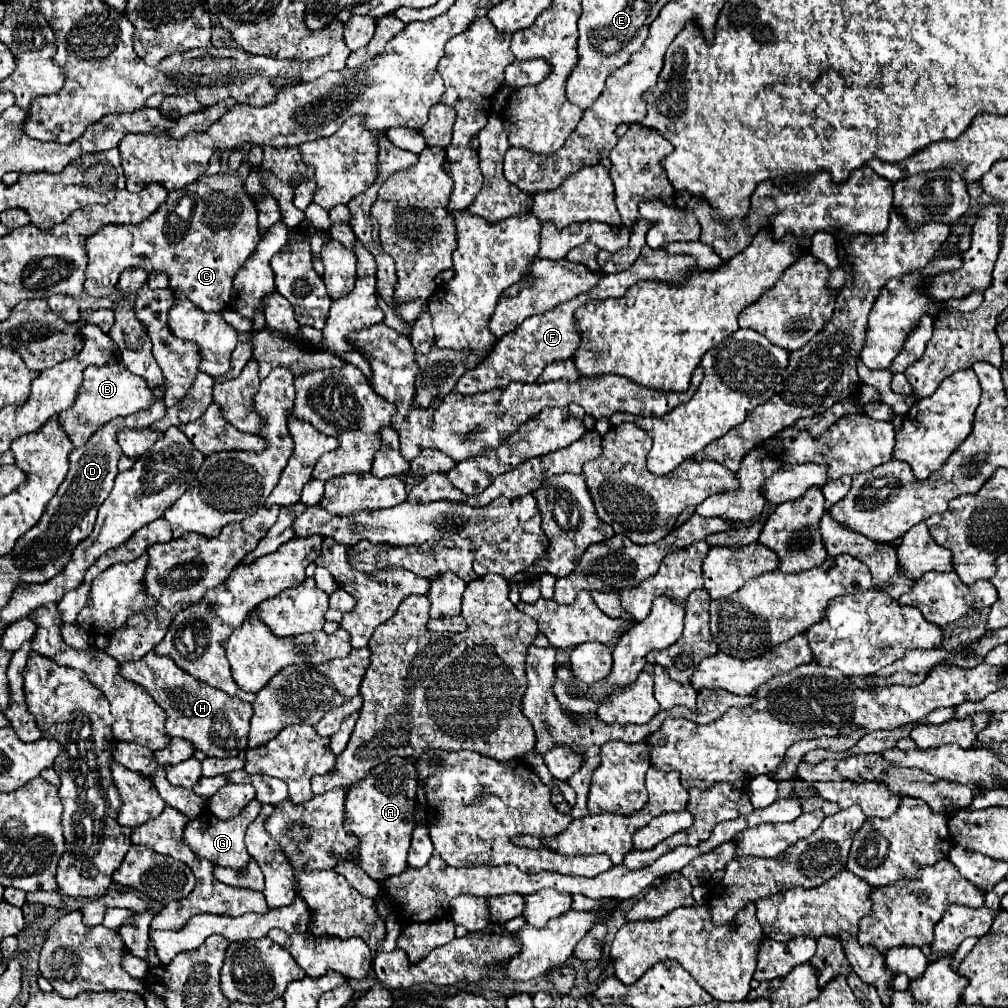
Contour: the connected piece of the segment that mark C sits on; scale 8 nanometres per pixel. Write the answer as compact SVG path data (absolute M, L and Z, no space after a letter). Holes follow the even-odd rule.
M216 173L216 175L204 175L196 179L192 185L188 185L182 191L172 191L166 199L166 203L156 209L146 221L138 225L104 225L86 241L88 251L88 269L86 269L86 281L84 291L92 297L108 297L118 283L118 277L124 269L144 269L146 273L162 271L168 275L170 289L184 293L188 301L192 301L198 309L204 311L222 311L228 307L230 291L232 291L232 279L238 273L240 265L252 255L256 245L260 243L258 235L258 221L256 221L256 209L250 205L250 197L246 193L246 185L240 173ZM190 195L192 197L192 215L188 219L180 219L174 209L178 201Z

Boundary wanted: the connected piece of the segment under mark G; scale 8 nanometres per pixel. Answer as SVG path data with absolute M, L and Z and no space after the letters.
M252 799L242 809L242 813L230 821L220 821L212 815L202 815L198 819L192 819L184 829L184 841L198 857L210 861L212 865L230 867L230 869L236 869L238 873L244 873L244 869L248 867L248 861L250 861L250 855L248 855L246 843L244 843L244 835L246 835L246 827L260 815L260 809L262 809L262 803Z

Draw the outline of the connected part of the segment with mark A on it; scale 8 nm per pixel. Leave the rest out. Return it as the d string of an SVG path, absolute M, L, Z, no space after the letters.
M392 757L386 763L376 765L368 777L358 781L346 793L346 821L348 833L360 839L360 869L364 869L372 879L382 881L384 877L398 875L406 867L406 855L410 849L410 839L414 831L412 811L416 805L416 769L406 757Z

